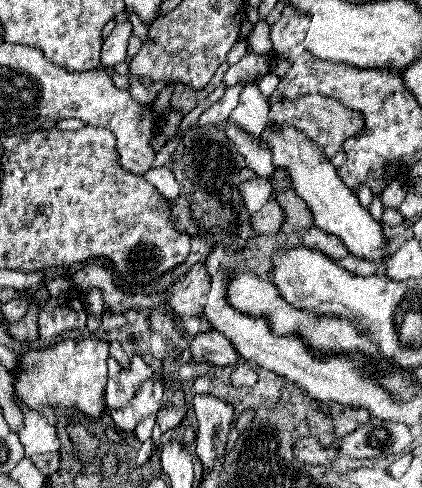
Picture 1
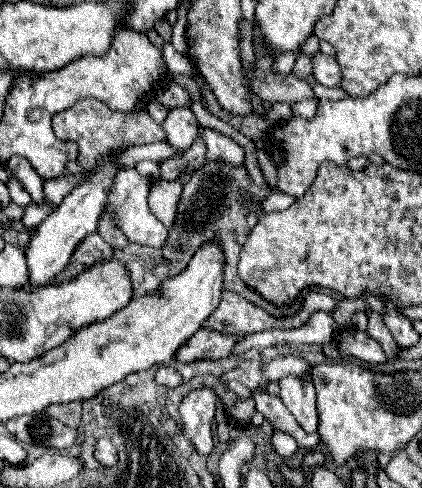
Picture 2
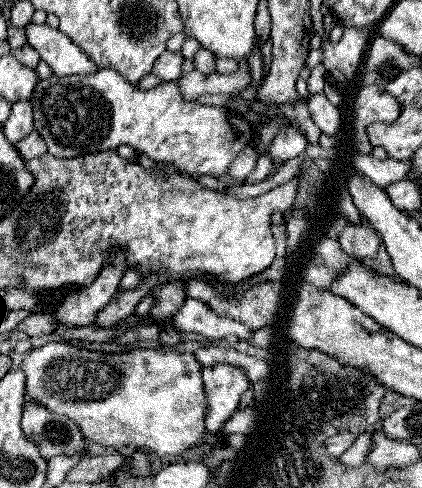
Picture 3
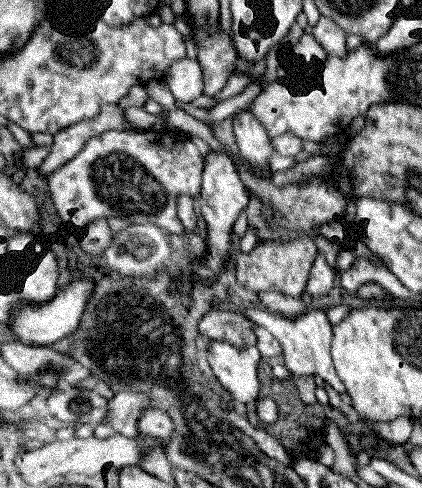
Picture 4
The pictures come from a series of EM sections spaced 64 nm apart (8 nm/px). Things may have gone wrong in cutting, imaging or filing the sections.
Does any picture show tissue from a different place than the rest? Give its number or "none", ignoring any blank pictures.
none

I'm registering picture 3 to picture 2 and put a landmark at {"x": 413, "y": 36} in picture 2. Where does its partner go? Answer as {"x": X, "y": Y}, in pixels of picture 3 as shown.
{"x": 91, "y": 26}

